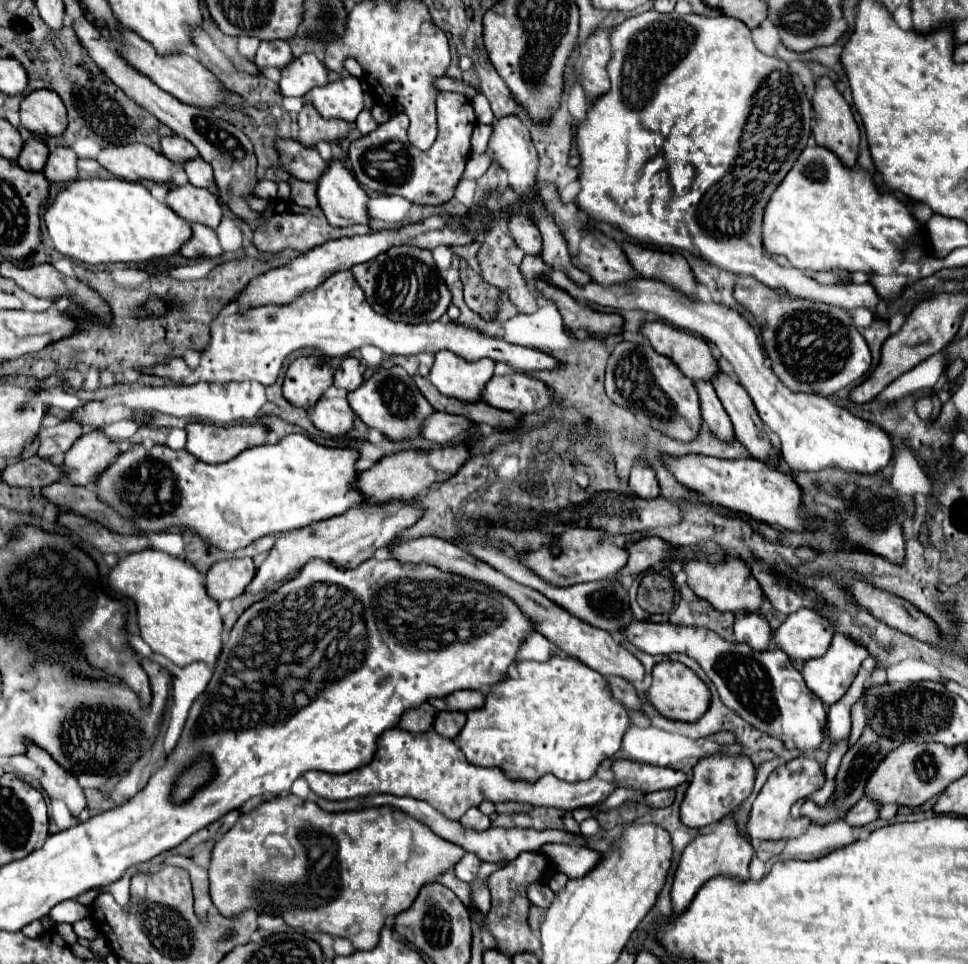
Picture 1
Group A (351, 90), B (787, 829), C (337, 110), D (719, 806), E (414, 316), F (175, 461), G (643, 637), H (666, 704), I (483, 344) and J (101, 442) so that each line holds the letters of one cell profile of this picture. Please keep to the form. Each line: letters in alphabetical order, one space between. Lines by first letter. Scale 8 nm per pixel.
A C
B
D
E
F
G
H
I
J

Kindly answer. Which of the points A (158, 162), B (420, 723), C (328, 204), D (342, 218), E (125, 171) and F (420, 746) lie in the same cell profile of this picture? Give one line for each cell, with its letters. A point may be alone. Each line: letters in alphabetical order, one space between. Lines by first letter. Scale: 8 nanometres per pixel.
A E
B
C D
F

